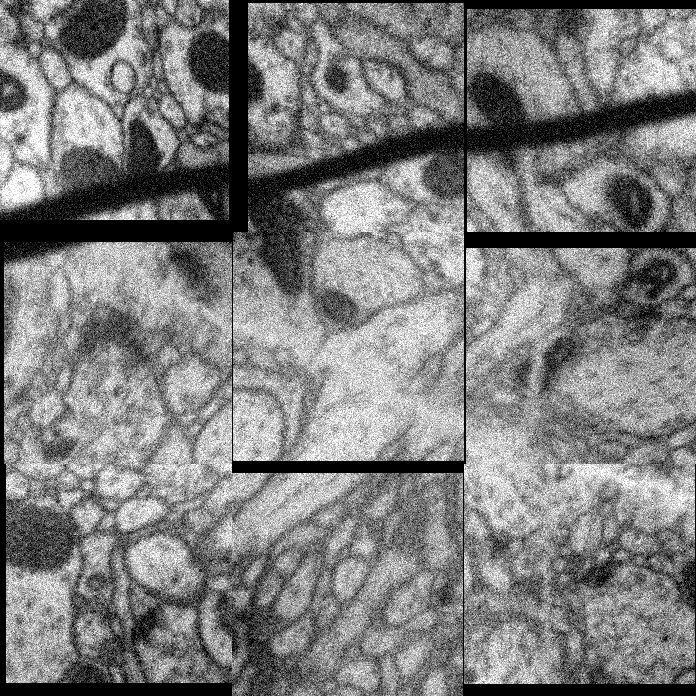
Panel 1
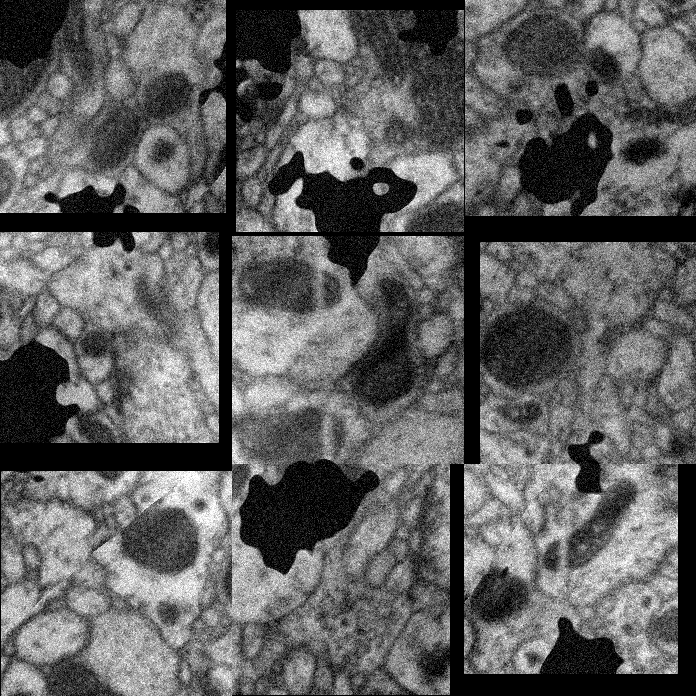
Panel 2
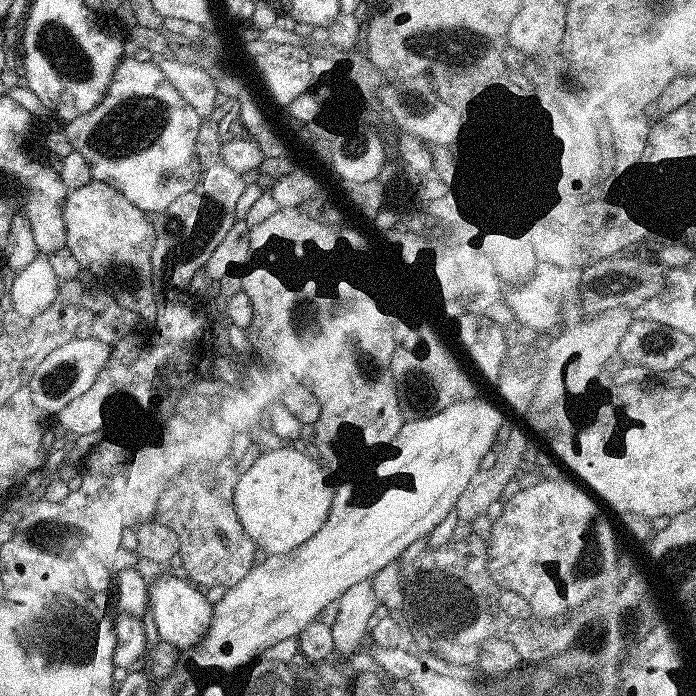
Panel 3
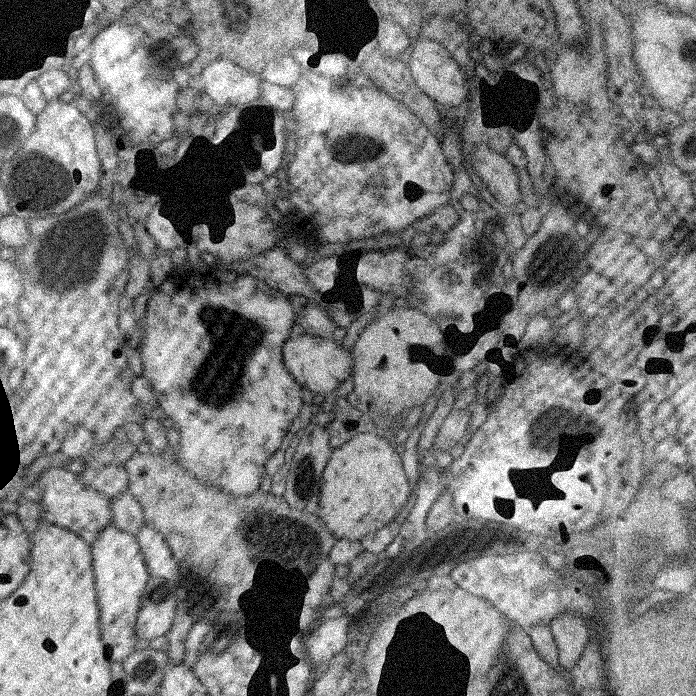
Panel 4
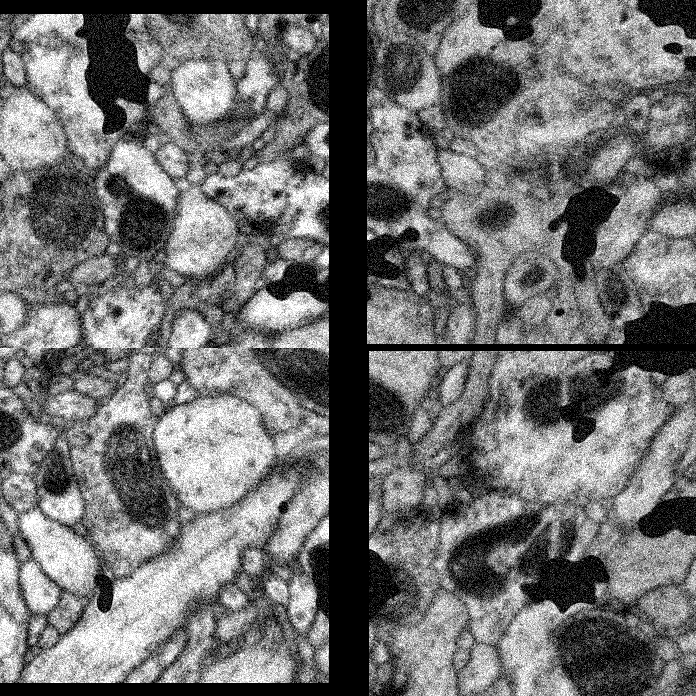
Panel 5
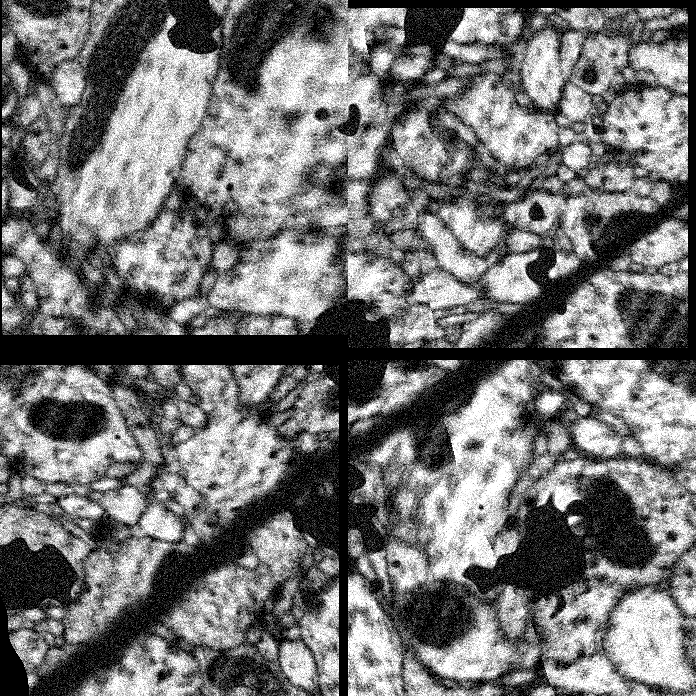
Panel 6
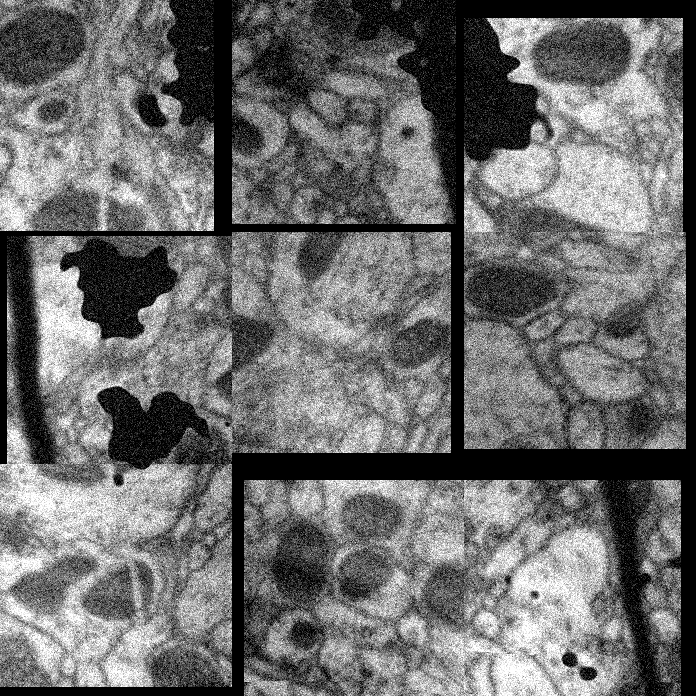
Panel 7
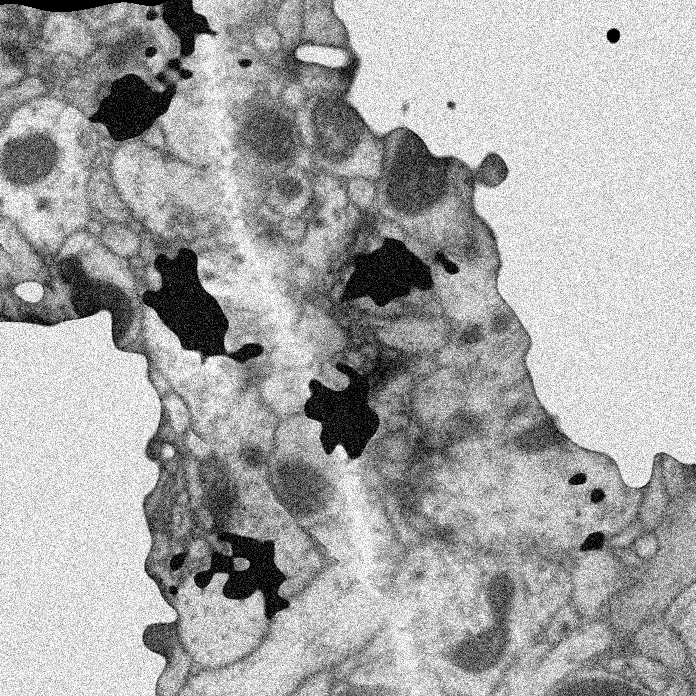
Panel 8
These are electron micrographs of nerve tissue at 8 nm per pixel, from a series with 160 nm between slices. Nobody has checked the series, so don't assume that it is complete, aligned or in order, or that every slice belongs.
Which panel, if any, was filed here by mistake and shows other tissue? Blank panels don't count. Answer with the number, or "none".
6

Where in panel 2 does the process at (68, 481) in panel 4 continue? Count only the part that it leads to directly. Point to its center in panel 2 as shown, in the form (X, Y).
(15, 275)

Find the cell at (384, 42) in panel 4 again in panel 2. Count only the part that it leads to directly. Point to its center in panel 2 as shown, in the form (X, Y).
(118, 83)

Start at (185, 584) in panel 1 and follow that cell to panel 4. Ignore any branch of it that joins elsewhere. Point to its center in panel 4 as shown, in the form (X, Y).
(120, 578)

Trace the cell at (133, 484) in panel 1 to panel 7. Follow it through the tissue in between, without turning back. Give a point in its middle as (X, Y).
(620, 333)

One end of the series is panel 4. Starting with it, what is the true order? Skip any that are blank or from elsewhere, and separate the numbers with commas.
4, 2, 7, 5, 8, 3, 1

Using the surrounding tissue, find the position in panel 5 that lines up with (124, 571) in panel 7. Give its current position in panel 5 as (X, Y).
(545, 538)

